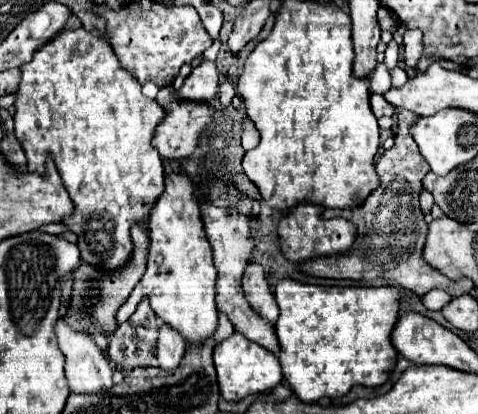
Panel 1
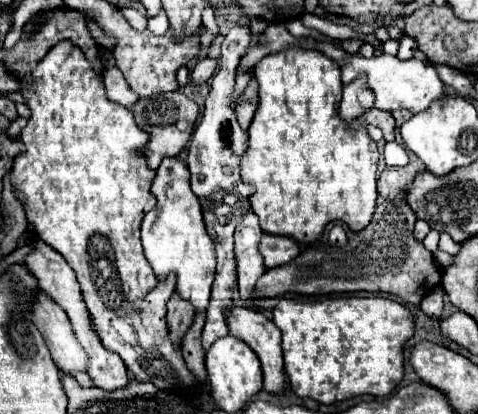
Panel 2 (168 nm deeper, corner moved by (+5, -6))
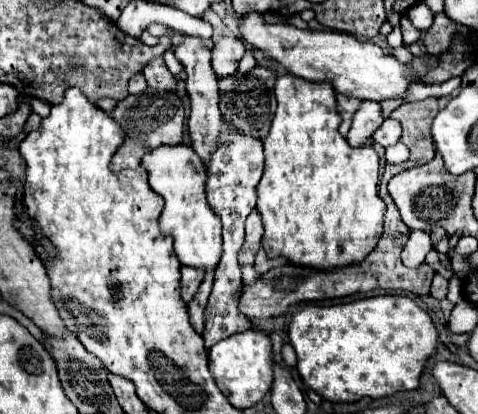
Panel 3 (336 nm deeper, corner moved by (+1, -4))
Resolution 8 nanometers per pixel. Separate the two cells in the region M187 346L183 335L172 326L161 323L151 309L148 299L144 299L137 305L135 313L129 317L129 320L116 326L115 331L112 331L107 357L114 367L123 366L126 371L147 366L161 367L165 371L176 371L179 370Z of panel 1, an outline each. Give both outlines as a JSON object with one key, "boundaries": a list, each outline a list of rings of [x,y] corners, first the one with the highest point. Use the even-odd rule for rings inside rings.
{"boundaries":[[[[148,299],[141,301],[129,320],[112,331],[107,353],[110,363],[114,367],[123,366],[126,371],[135,367],[158,367],[156,342],[160,325]]],[[[161,323],[156,342],[158,367],[165,371],[179,370],[187,346],[187,341],[178,330],[166,323]]]]}

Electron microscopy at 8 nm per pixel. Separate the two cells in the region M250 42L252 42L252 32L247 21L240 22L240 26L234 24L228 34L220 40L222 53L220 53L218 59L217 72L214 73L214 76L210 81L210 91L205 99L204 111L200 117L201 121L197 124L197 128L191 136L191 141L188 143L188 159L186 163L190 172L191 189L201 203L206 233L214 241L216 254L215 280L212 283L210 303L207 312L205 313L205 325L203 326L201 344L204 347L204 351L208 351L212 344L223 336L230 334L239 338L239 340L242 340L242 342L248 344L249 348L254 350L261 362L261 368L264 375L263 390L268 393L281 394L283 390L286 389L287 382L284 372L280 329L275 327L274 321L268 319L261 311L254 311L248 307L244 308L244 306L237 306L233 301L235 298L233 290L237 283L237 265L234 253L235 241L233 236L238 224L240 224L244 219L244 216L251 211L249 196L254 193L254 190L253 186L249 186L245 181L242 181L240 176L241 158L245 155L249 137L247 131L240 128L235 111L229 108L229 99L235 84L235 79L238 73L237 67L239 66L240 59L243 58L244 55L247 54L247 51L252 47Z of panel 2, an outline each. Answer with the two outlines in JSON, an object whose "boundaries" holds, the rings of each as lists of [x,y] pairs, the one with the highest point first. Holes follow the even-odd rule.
{"boundaries":[[[[247,21],[233,25],[233,28],[220,40],[221,52],[217,72],[210,81],[210,91],[204,103],[200,122],[188,143],[187,168],[190,172],[192,192],[201,203],[206,233],[214,241],[216,254],[215,280],[212,283],[210,303],[205,313],[201,344],[204,351],[223,336],[229,334],[225,320],[225,308],[233,303],[233,290],[237,283],[234,232],[244,216],[251,211],[249,196],[254,193],[253,186],[242,181],[240,176],[241,158],[248,147],[247,131],[240,128],[235,111],[229,108],[229,99],[235,84],[240,59],[251,49],[252,32]]],[[[234,302],[225,308],[225,320],[229,334],[248,344],[248,347],[257,354],[264,375],[263,390],[268,393],[281,394],[286,389],[287,382],[284,372],[281,332],[278,327],[275,327],[274,321],[268,319],[261,311],[237,306]]]]}

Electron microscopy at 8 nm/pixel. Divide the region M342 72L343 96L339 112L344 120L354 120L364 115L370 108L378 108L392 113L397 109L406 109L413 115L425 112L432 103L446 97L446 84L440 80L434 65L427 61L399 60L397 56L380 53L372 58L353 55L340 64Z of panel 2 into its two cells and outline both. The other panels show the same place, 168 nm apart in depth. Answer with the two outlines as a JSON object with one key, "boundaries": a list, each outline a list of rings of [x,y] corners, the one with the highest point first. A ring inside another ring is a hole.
{"boundaries":[[[[380,53],[372,58],[353,55],[345,63],[340,64],[342,83],[348,84],[361,73],[367,74],[367,87],[374,91],[374,107],[392,113],[397,109],[406,109],[413,115],[425,112],[432,103],[439,102],[446,97],[446,84],[440,80],[434,65],[427,61],[399,60],[397,56]]],[[[361,73],[343,88],[339,112],[344,120],[354,120],[374,107],[375,94],[367,87],[367,74]]]]}

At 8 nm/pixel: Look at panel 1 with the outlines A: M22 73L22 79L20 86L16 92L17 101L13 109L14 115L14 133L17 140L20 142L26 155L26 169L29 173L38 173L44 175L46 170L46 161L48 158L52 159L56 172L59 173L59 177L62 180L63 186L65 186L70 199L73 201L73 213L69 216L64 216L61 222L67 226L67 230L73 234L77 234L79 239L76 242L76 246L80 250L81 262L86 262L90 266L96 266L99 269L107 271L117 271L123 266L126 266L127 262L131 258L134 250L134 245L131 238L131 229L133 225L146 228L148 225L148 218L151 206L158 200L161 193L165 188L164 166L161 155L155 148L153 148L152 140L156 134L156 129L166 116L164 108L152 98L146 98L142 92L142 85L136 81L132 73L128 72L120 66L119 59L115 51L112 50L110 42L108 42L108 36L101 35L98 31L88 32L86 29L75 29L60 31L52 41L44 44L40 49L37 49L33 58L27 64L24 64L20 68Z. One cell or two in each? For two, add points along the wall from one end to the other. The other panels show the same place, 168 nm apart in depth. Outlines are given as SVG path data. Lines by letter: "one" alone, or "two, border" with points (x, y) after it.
A: one

